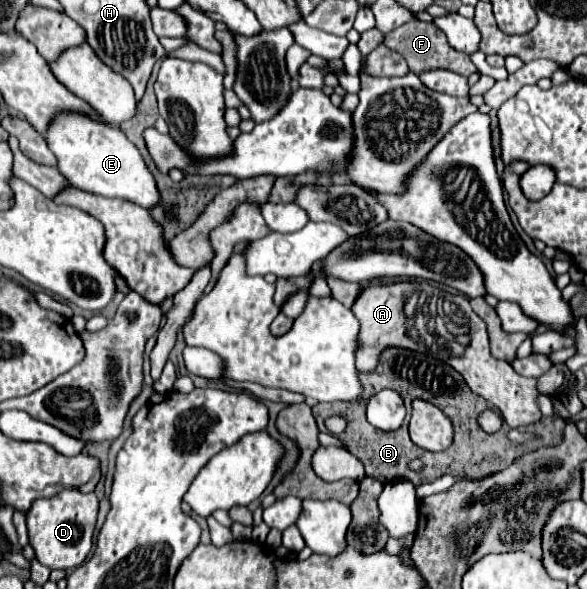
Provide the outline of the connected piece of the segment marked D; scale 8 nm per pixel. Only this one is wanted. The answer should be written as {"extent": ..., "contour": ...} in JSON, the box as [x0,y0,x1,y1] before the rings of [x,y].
{"extent":[26,489,98,569],"contour":[[[64,489],[50,499],[36,499],[26,515],[30,545],[36,551],[36,559],[50,569],[76,569],[92,551],[92,539],[96,529],[98,499],[94,493],[82,493],[78,489]]]}

